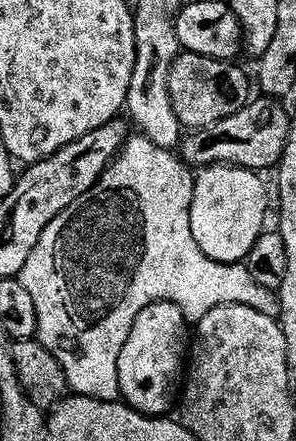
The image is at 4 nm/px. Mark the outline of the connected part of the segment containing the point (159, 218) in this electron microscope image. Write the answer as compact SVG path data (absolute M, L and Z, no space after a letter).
M135 134L123 145L122 152L115 157L115 160L103 172L102 178L77 202L73 202L53 222L47 224L47 228L41 234L33 254L29 254L29 262L25 262L21 273L21 279L25 290L29 290L29 295L33 298L33 306L37 306L37 340L43 344L45 350L49 352L60 363L67 379L67 387L76 396L88 396L94 400L110 400L112 402L120 399L119 391L119 359L121 350L125 350L125 342L129 342L129 334L133 330L133 322L137 322L137 314L145 310L145 306L156 304L164 300L170 304L176 304L179 308L190 310L199 308L206 310L216 308L222 304L240 304L249 306L253 310L261 310L261 314L275 316L279 310L279 301L276 293L269 288L262 288L260 284L253 282L253 276L242 263L218 264L197 246L193 238L191 229L191 191L195 189L196 173L172 149L163 149L142 134Z

